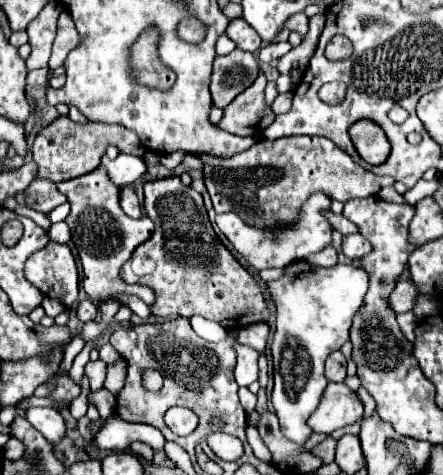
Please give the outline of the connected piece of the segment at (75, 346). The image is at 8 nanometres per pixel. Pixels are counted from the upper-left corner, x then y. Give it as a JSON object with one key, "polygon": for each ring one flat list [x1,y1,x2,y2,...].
{"polygon":[[77,334,75,335,71,342,64,348,63,360,59,366,59,374,61,372,68,372,72,366,74,358,81,352,85,345,85,341,82,337]]}

